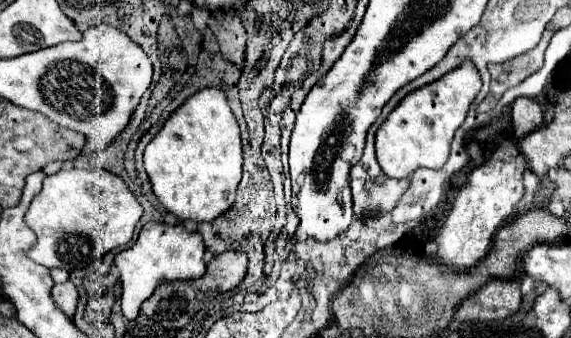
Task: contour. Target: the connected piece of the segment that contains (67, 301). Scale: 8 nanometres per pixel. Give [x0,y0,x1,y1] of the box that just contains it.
[52,280,78,318]

